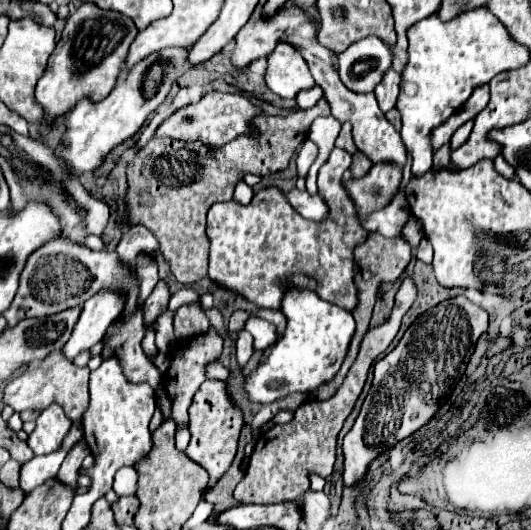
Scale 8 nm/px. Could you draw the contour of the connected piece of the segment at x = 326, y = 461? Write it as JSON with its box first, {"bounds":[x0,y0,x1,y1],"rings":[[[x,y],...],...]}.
{"bounds":[234,278,416,504],"rings":[[[406,278],[396,294],[396,304],[394,304],[390,316],[386,318],[386,322],[380,326],[368,328],[368,332],[364,334],[358,356],[356,356],[352,368],[348,370],[348,376],[344,378],[342,386],[336,390],[336,394],[330,400],[310,400],[310,402],[300,404],[294,410],[294,418],[288,424],[274,424],[270,430],[262,432],[262,436],[258,438],[254,452],[250,456],[248,470],[244,472],[244,478],[240,480],[240,484],[234,490],[234,498],[238,502],[242,502],[242,504],[276,504],[276,502],[296,500],[310,488],[310,484],[308,484],[310,472],[314,472],[322,478],[332,474],[338,432],[340,432],[344,420],[348,418],[348,414],[352,412],[356,398],[362,392],[362,386],[366,382],[372,362],[378,358],[378,354],[382,354],[390,346],[390,342],[394,340],[394,336],[400,328],[402,316],[408,312],[408,308],[412,306],[414,300],[416,300],[416,286],[412,286],[412,278]]]}

